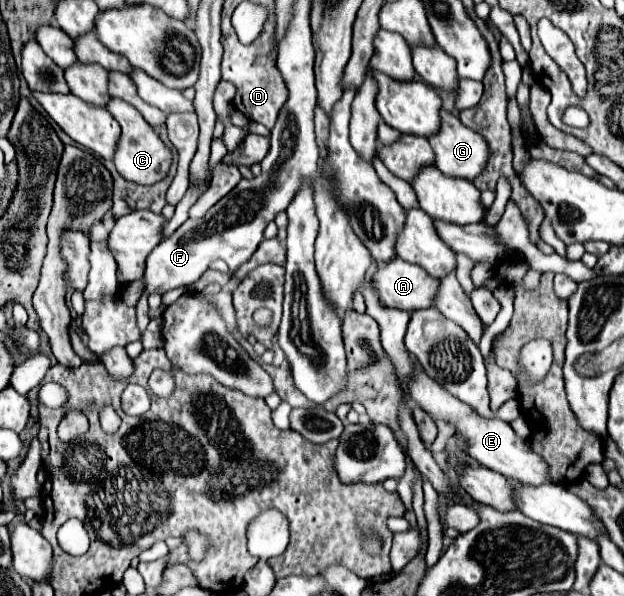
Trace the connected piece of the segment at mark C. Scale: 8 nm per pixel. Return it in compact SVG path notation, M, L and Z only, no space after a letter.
M110 98L106 108L114 116L114 120L122 126L122 134L114 148L114 162L116 162L118 172L126 180L136 182L136 184L154 184L154 182L162 180L170 168L172 154L164 146L164 142L158 138L154 128L142 118L142 114L136 108L132 108L128 102L124 102L120 98Z

